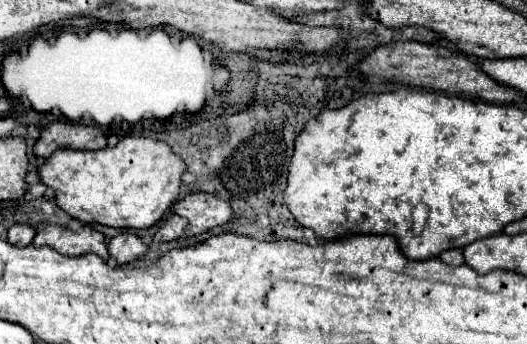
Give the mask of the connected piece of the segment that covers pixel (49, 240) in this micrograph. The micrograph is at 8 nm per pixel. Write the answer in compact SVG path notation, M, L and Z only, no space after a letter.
M46 226L34 236L32 242L36 248L50 246L64 256L82 256L82 254L98 254L102 260L108 260L108 248L104 234L96 232L92 226L82 226L72 232L64 226Z

